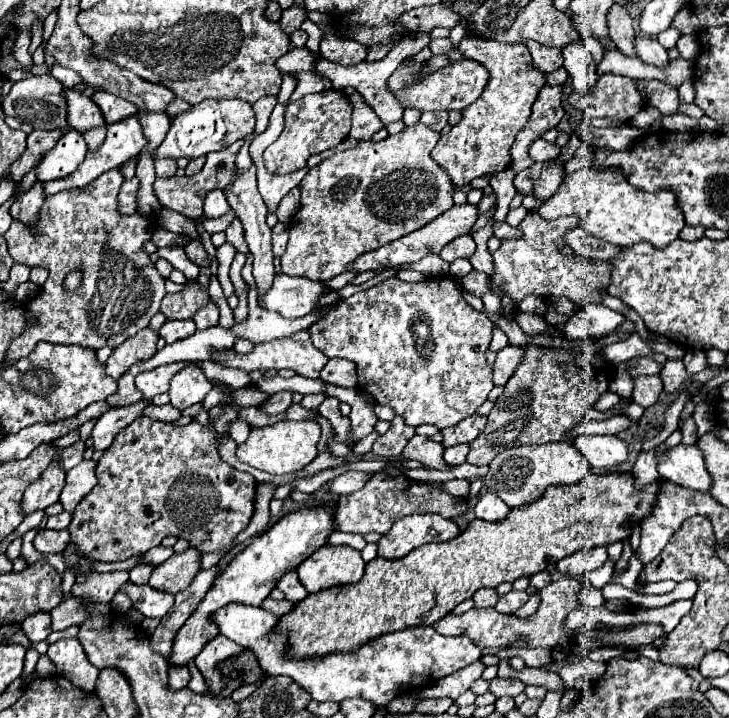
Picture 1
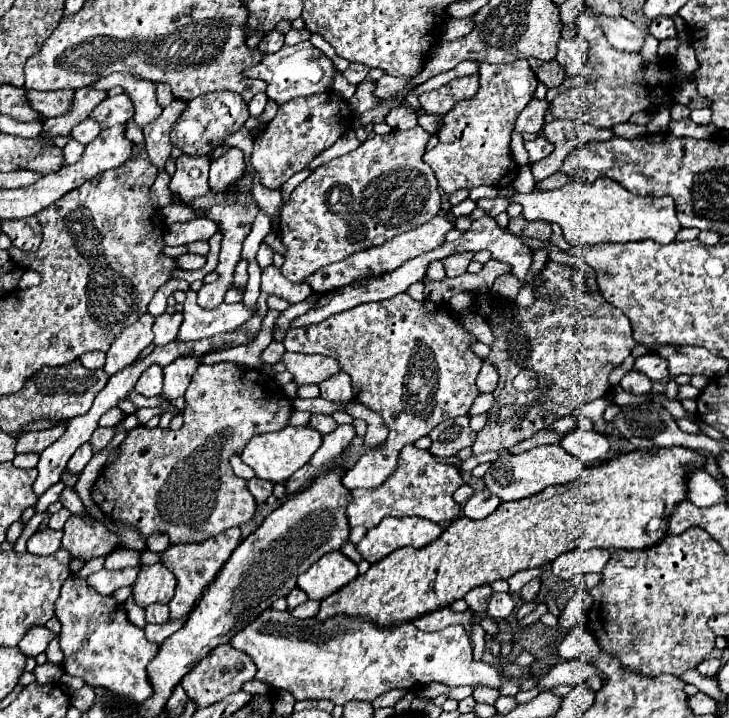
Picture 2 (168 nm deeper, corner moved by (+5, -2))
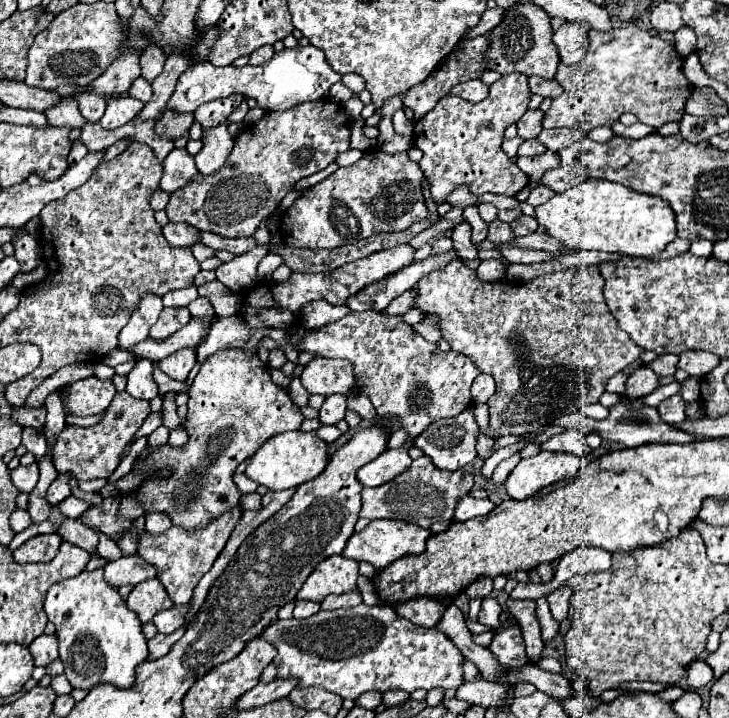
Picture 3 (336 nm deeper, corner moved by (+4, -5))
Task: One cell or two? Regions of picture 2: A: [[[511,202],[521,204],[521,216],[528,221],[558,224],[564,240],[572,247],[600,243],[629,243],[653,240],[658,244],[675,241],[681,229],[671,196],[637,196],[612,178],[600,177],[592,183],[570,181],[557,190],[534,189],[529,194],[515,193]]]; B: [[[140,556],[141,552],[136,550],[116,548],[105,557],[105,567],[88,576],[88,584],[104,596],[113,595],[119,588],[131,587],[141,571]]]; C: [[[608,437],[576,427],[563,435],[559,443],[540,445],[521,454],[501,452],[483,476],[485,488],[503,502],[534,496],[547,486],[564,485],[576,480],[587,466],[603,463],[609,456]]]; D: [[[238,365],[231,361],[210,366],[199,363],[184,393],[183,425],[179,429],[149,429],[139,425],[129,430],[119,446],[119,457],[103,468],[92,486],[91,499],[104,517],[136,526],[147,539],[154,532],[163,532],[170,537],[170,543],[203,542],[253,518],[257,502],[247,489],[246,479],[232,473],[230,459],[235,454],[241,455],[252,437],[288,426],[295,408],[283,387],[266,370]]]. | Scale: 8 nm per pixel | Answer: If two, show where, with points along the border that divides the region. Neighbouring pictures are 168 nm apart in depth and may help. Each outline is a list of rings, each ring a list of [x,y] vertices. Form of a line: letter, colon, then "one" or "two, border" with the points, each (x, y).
A: one
B: two, border (140, 566), (134, 565), (118, 569), (104, 567)
C: two, border (559, 442), (572, 453), (584, 466)
D: one

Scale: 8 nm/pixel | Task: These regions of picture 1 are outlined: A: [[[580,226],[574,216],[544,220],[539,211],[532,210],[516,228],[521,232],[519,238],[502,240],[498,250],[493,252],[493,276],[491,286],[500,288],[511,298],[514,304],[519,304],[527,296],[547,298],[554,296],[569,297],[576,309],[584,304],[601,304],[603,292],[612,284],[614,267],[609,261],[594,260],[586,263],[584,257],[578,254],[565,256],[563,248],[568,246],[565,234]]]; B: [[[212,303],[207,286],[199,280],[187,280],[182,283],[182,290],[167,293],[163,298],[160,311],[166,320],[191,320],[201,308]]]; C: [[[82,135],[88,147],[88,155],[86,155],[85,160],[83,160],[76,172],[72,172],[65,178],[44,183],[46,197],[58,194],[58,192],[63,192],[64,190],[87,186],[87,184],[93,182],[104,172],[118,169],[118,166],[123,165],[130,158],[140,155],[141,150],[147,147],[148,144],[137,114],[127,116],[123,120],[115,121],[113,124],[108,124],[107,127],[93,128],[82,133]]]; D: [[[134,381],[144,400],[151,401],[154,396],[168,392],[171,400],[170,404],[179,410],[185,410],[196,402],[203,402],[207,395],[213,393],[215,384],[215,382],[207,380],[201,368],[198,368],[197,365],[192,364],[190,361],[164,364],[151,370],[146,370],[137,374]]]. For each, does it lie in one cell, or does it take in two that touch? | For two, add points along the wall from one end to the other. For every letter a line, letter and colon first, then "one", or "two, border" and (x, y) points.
A: one
B: one
C: two, border (106, 127), (103, 143), (95, 151), (88, 151)
D: two, border (191, 364), (183, 367), (169, 381), (168, 391)

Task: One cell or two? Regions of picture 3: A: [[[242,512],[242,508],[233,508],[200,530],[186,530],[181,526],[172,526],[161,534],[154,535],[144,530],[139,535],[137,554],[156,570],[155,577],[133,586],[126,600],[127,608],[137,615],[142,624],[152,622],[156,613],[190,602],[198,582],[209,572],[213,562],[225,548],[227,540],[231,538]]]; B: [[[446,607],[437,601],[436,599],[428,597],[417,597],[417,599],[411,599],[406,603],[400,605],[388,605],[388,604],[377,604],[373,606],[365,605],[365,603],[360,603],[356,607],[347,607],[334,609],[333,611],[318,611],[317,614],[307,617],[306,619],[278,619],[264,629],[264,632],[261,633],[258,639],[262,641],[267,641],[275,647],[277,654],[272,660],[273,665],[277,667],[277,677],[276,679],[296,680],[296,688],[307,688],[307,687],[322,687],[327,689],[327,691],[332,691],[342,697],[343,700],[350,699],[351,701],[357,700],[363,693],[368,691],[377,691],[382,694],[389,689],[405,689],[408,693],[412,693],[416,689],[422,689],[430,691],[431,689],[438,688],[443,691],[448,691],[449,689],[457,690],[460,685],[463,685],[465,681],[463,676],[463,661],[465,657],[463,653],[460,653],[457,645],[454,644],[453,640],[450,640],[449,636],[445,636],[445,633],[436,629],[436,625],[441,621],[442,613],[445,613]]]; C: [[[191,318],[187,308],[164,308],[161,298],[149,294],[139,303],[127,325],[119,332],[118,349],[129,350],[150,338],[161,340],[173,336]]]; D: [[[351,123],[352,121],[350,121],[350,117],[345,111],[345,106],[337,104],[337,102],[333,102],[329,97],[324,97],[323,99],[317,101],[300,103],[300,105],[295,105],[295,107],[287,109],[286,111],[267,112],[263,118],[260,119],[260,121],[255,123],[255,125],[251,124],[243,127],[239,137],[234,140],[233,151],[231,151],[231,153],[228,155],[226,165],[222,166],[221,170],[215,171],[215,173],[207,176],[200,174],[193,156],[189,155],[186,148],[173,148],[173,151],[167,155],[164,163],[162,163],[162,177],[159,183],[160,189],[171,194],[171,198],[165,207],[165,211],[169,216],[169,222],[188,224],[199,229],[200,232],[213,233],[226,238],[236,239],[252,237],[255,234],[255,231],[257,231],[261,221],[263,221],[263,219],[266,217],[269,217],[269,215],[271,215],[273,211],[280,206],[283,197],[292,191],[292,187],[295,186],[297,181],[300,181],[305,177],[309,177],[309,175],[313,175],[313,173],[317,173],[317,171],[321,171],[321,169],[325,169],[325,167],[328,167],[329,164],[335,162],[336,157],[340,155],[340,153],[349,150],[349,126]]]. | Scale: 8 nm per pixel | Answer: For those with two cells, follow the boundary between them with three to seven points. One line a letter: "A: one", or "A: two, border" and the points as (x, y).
A: two, border (156, 575), (165, 590), (174, 605)
B: two, border (394, 606), (393, 608), (398, 616), (402, 616), (420, 626), (435, 628)
C: two, border (163, 307), (148, 330), (150, 337)
D: two, border (200, 174), (180, 188), (177, 188), (171, 194)

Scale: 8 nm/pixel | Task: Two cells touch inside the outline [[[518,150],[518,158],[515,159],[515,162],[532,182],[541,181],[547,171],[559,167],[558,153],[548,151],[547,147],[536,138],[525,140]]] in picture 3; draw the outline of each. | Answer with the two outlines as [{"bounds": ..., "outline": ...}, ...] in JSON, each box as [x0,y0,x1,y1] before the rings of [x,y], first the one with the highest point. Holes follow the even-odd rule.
[{"bounds":[518,138,548,157],"outline":[[[536,138],[525,140],[518,150],[518,157],[542,155],[543,153],[548,152],[547,147],[541,144]]]},{"bounds":[515,151,559,181],"outline":[[[548,151],[542,155],[523,156],[515,159],[517,166],[526,173],[530,181],[541,181],[543,175],[551,169],[559,167],[558,153]]]}]

